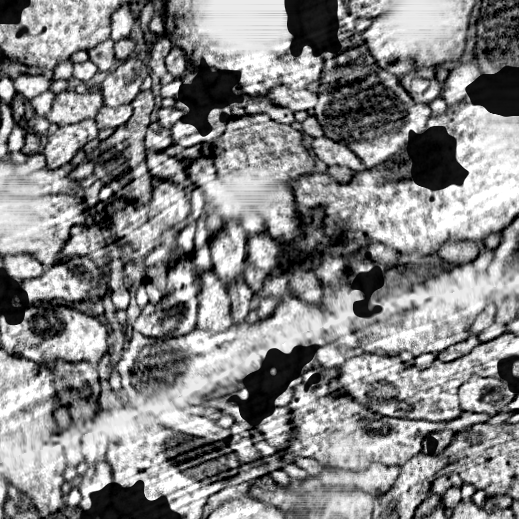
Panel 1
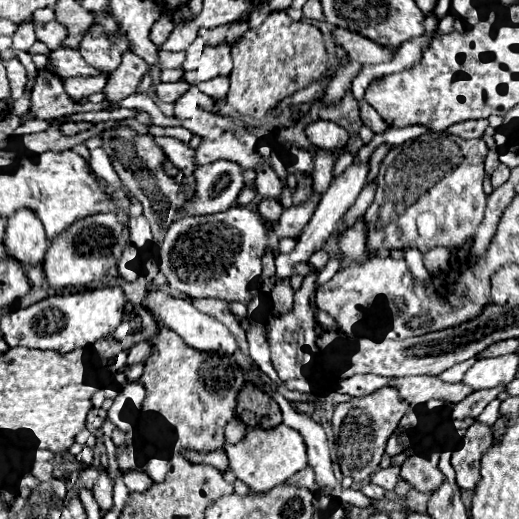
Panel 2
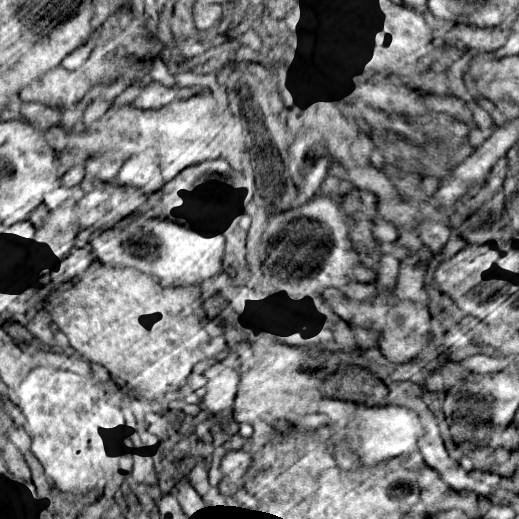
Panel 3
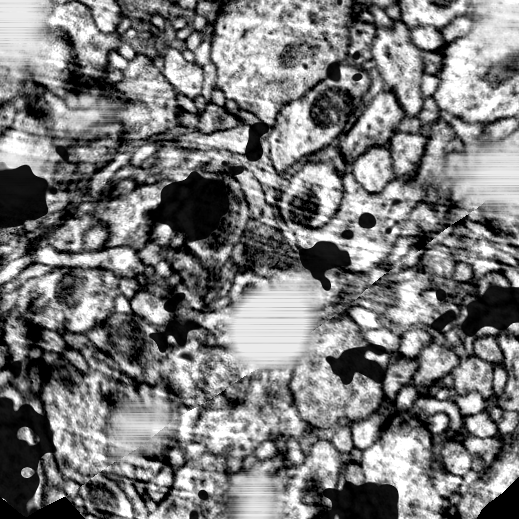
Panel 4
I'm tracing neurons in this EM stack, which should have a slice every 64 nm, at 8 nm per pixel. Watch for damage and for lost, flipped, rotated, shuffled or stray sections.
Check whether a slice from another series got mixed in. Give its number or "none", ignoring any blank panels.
none

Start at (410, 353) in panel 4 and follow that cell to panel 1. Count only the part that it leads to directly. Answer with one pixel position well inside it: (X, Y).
(169, 118)

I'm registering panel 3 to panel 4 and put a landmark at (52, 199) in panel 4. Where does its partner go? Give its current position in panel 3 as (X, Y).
(405, 380)

